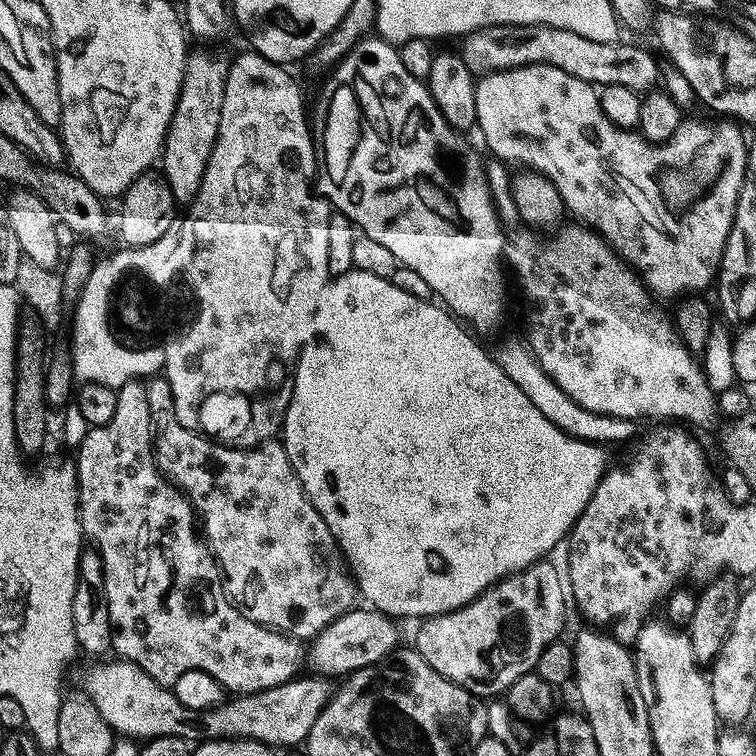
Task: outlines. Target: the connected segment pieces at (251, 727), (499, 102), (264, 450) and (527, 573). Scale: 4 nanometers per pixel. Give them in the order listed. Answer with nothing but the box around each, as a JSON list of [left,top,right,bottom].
[[82,658,334,750],[476,64,744,298],[151,391,357,642],[415,563,569,698]]

